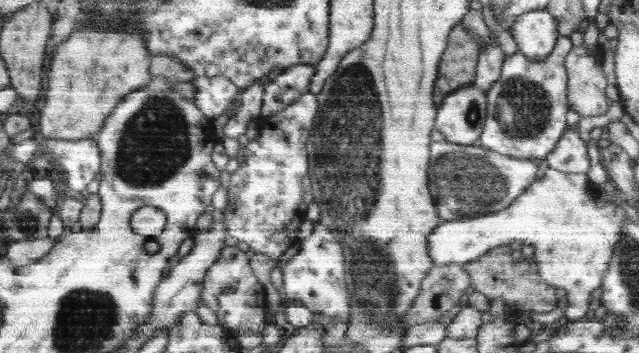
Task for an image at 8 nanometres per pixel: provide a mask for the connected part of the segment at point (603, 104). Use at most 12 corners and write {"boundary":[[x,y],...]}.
{"boundary":[[584,43],[565,57],[568,101],[582,117],[604,115],[606,77]]}

